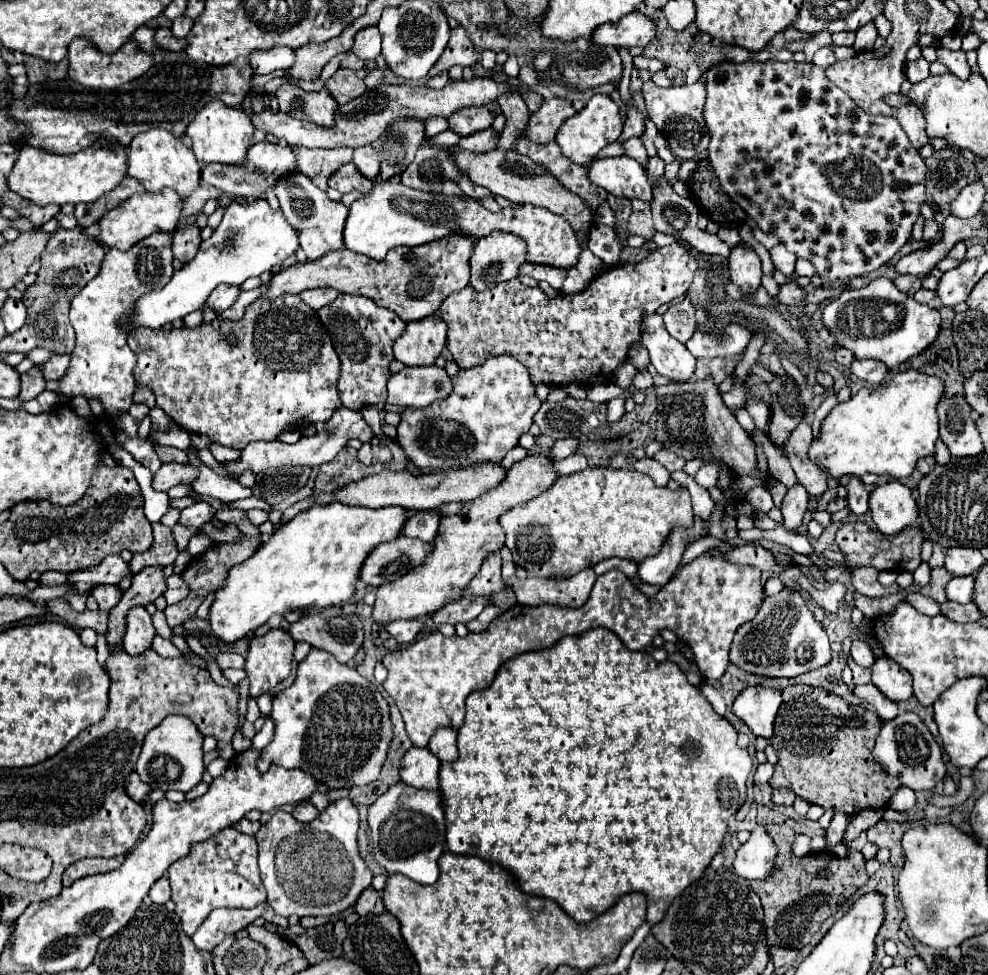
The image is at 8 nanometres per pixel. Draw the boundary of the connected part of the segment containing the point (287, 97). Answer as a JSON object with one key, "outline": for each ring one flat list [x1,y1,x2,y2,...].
{"outline":[[287,83,277,89,275,97,279,101,279,109,293,115,295,119,313,121,323,127,333,125,337,103,331,95,327,95,327,91,307,93,297,85]]}

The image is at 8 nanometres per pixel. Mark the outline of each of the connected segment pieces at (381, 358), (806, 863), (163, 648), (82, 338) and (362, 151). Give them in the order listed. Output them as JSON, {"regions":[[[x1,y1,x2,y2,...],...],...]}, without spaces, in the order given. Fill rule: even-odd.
{"regions":[[[341,293,331,305,325,305,317,311,321,323,327,327,333,347,341,361,339,377,339,395,343,407,363,409,367,405,385,403,387,379,391,377,389,363,393,361,393,343,405,331,405,323,393,315,393,311,379,307,373,299,359,295]],[[775,827,769,831,777,843,777,859,775,867,765,881,751,881,751,889,761,897,763,903,763,921,767,927,767,943,769,947,785,947,785,949,801,949,811,937,819,931,821,923,829,919,839,907,851,899,859,887,863,887,869,879,865,871,865,859,859,851,849,851,847,857,835,857,829,851,809,853,805,857,795,857,791,851,793,831,789,827]],[[155,637,153,639,153,645,151,645,159,655,163,655,163,657,181,657,181,653,179,653,179,649,171,643,171,641,167,641,167,639,163,639,163,637]],[[157,233,157,235,149,235,145,239,141,239,141,243,135,243,135,247,127,249,127,251,119,251,119,249,109,249,103,263,101,263,101,271,99,275,87,283,87,287,83,287,79,291,79,295,73,297,71,301,71,309,69,309,69,321,77,333,77,345,71,353,71,365,65,373,65,377,59,383,59,393,65,397,63,401,67,403,69,397,75,395,85,395,87,399,97,397,105,411,113,411,113,413,121,413,127,411,133,403,133,393,135,393,135,375,133,369,137,365,137,359,133,355,133,351,127,347,127,337,123,335,123,331,117,327,117,321,131,309,133,301,149,291,161,289,165,283,169,283,169,279,173,277,173,253,171,253,171,233]],[[371,145,355,147,353,149,353,163,369,179,377,177,377,173,379,173,379,155,377,155,377,151]]]}

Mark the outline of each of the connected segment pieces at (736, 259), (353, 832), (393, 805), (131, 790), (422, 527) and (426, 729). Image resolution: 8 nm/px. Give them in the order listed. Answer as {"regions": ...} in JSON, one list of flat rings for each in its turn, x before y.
{"regions":[[[733,247,729,255,729,275,741,287,743,297,749,297,761,285,761,259,751,247]],[[341,797,327,805,311,823,299,823,285,811,275,811,275,815,259,829,255,839,259,843,259,871,261,881,267,889,267,903,277,915,329,915,335,917,347,907,351,907,363,889,371,885,371,871,363,863,357,851,357,831,359,831,359,813,349,797]],[[399,781,371,803,367,823,375,861,389,875,401,873,421,885,437,881,437,859,445,851,445,809,439,789,415,789]],[[133,771,131,775,129,775,129,781,125,783,125,791,127,791,127,795,133,799,133,801,145,801,147,797,149,797,149,793,153,791,151,789,151,785,149,783,143,783,141,779,139,779,139,775]],[[419,511,415,517,411,517,411,521,407,521,403,535,417,537,421,541,435,541,441,519,443,515,439,511]],[[705,551,691,563,683,565,655,597,643,597,625,573,611,569,597,577,583,607,515,605,507,609,505,615,491,621,487,631,467,633,465,637,443,637,439,631,433,631,409,647,389,651,383,657,383,665,389,671,383,689,399,707,413,745,427,747,437,729,459,729,463,725,467,695,487,689,499,667,513,655,551,647,563,635,579,635,595,627,613,631,623,643,629,643,629,649,633,651,645,649,663,629,669,629,693,651,699,673,707,681,715,681,729,667,729,649,735,631,757,615,765,599,759,577,761,571,751,565,729,563,721,553,715,555,715,551]]]}

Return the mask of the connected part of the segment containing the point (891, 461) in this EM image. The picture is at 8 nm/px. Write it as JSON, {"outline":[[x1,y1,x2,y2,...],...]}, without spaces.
{"outline":[[915,369,893,375,877,389,863,387,849,401,837,403,821,421,819,437,809,445,809,459,835,481,865,473,887,473,903,479,913,471,919,457,933,455,939,437,935,407,941,397,943,383]]}

